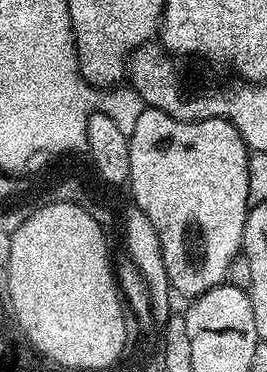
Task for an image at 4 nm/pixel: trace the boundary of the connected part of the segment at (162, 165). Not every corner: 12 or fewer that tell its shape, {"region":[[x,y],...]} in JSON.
{"region":[[144,107],[131,200],[172,289],[227,280],[249,205],[228,120]]}

